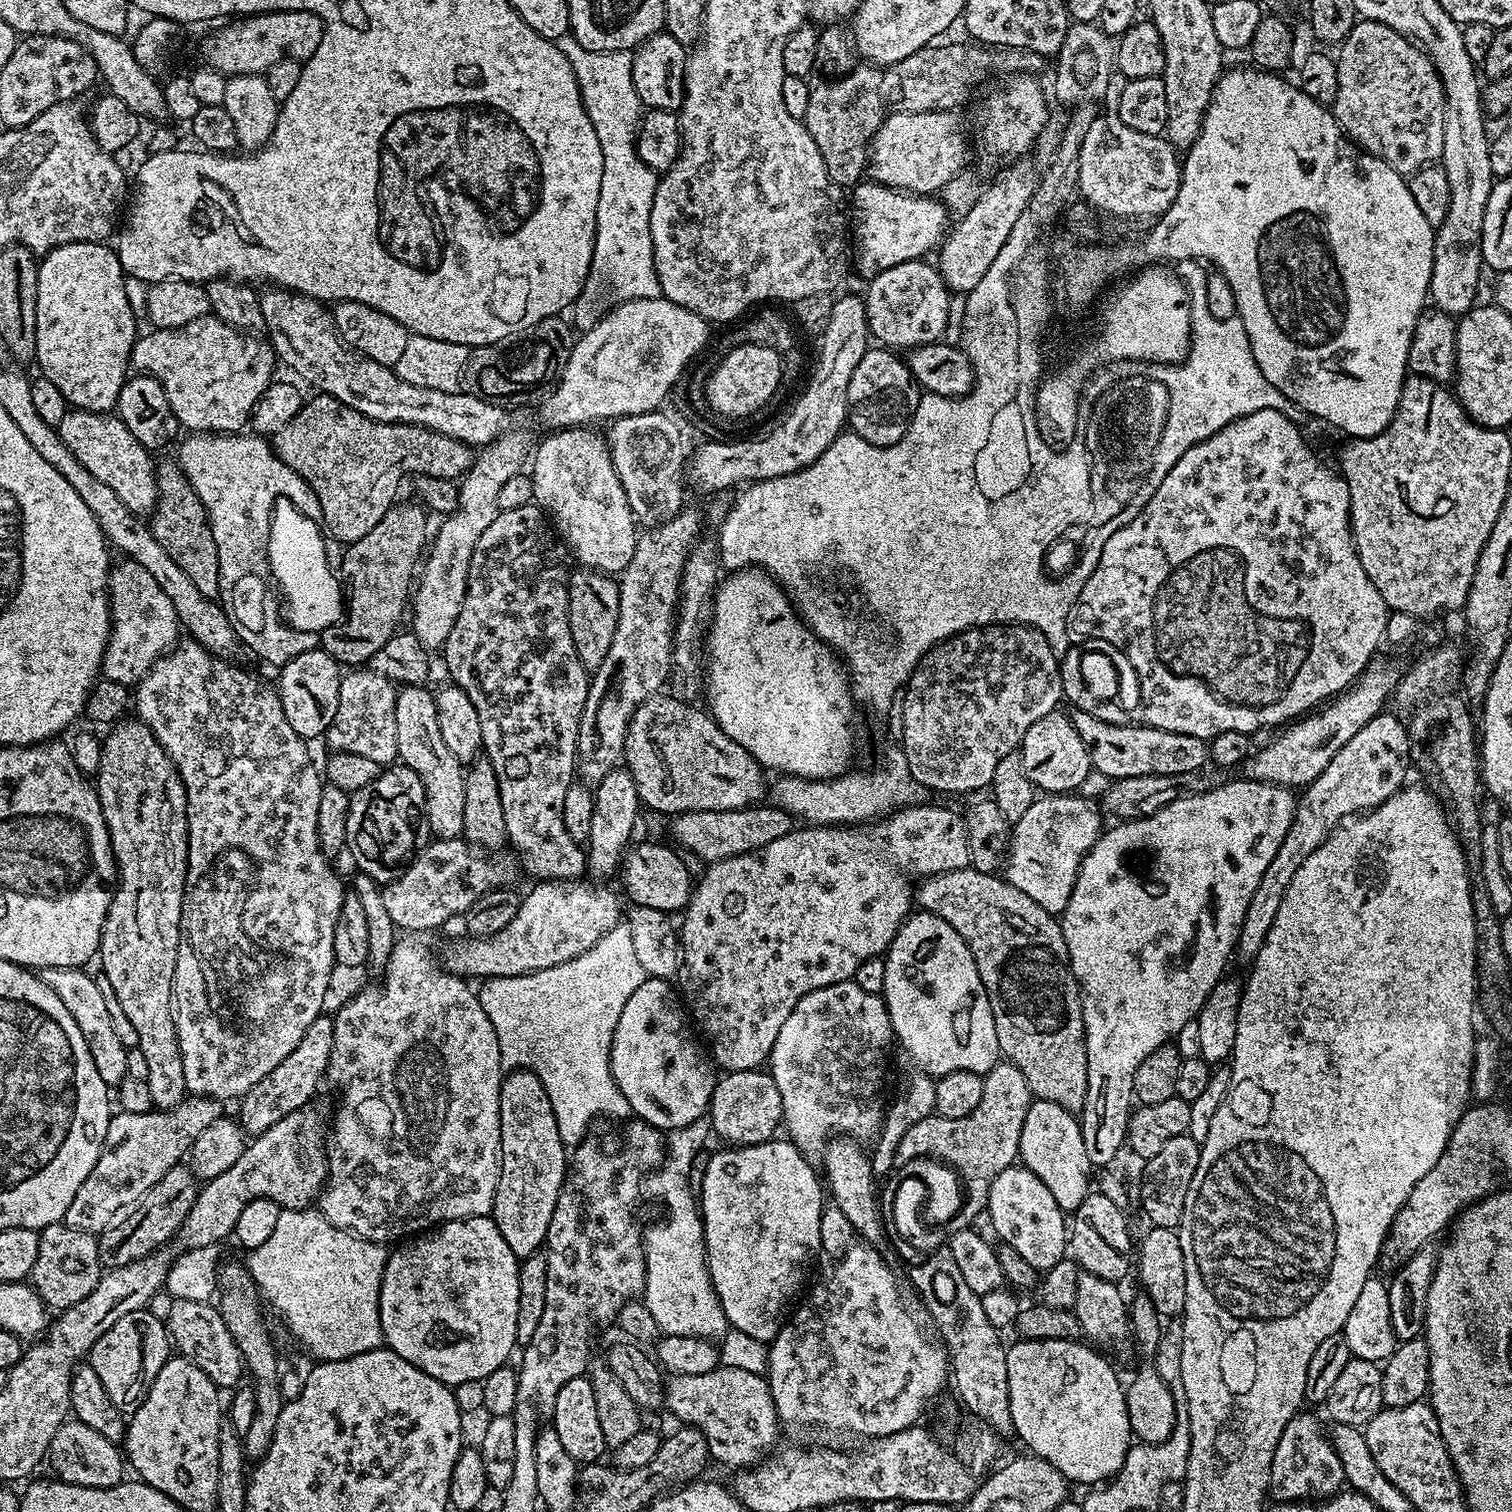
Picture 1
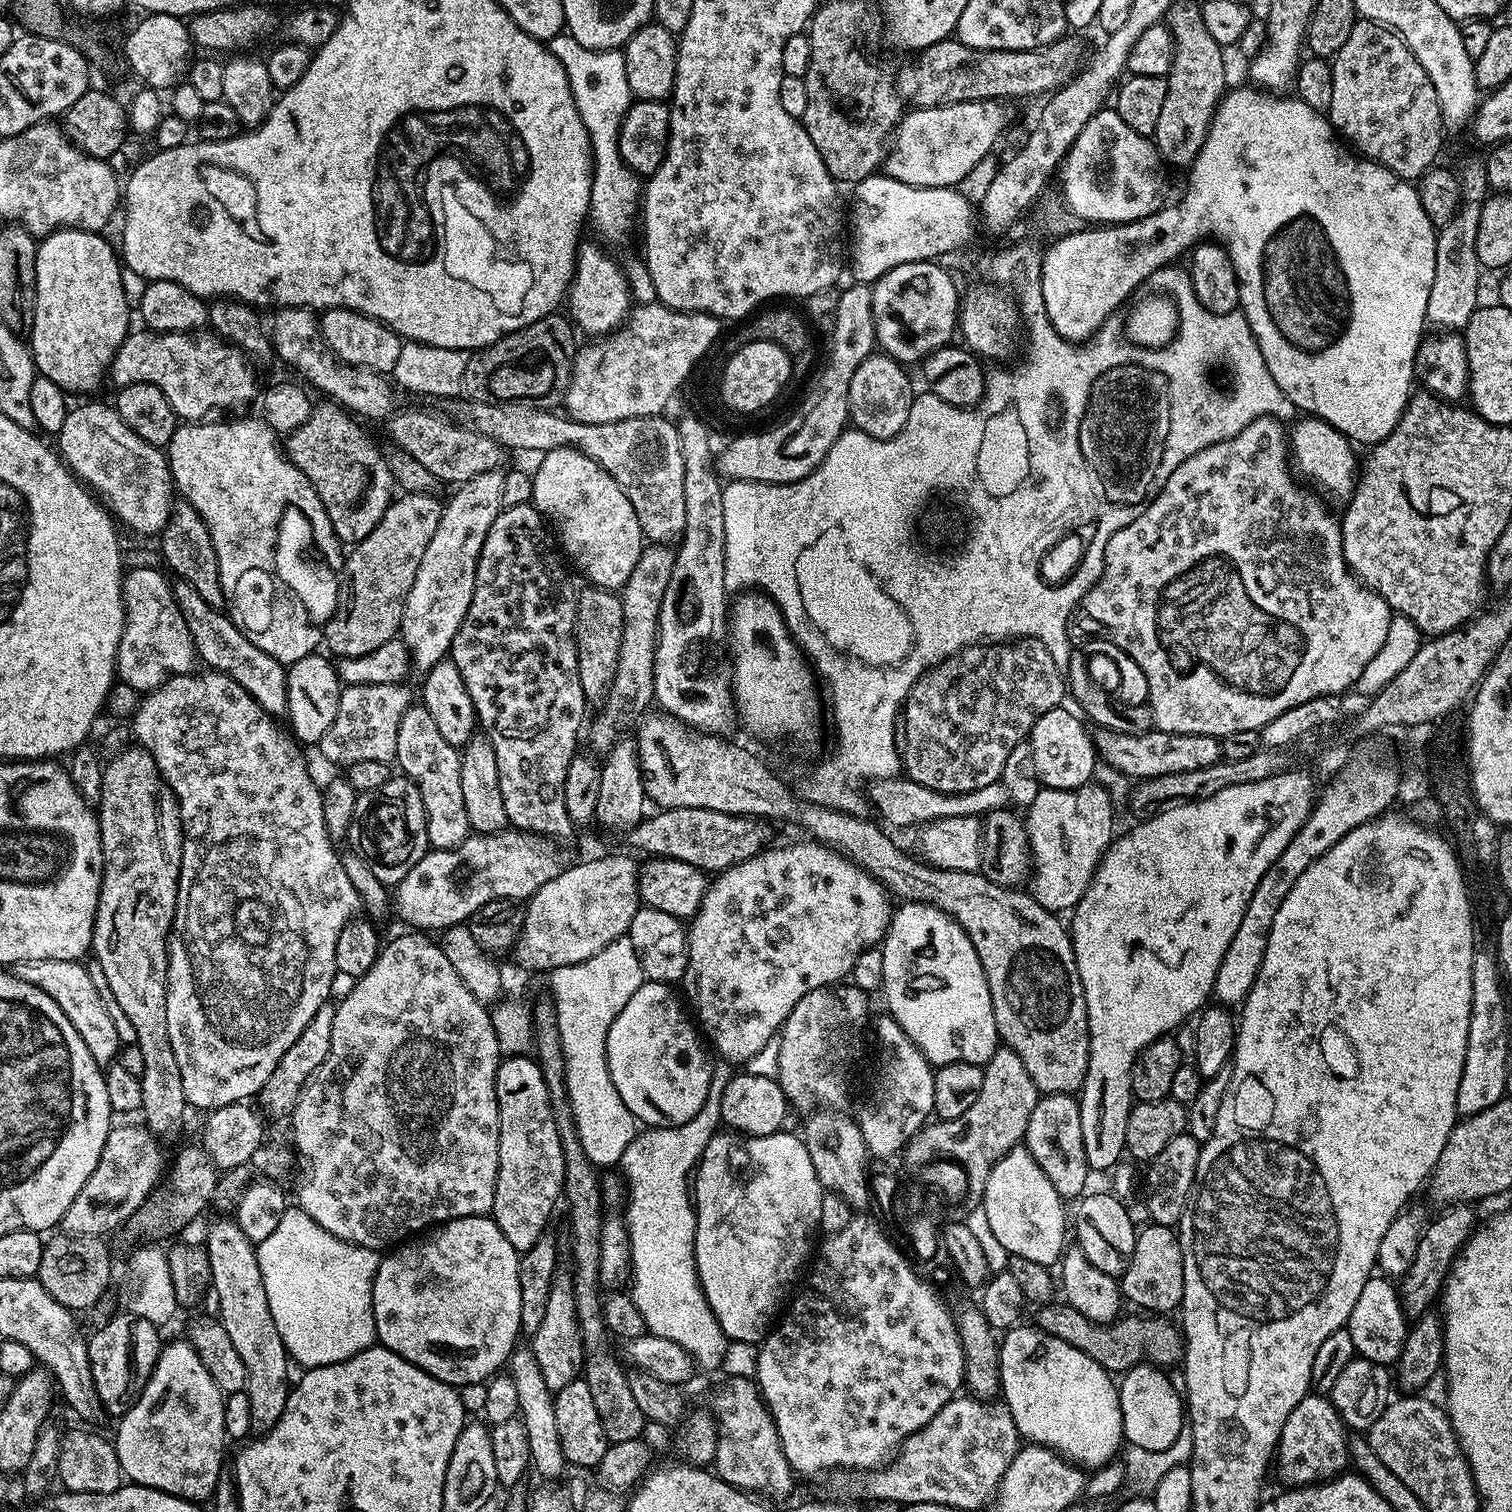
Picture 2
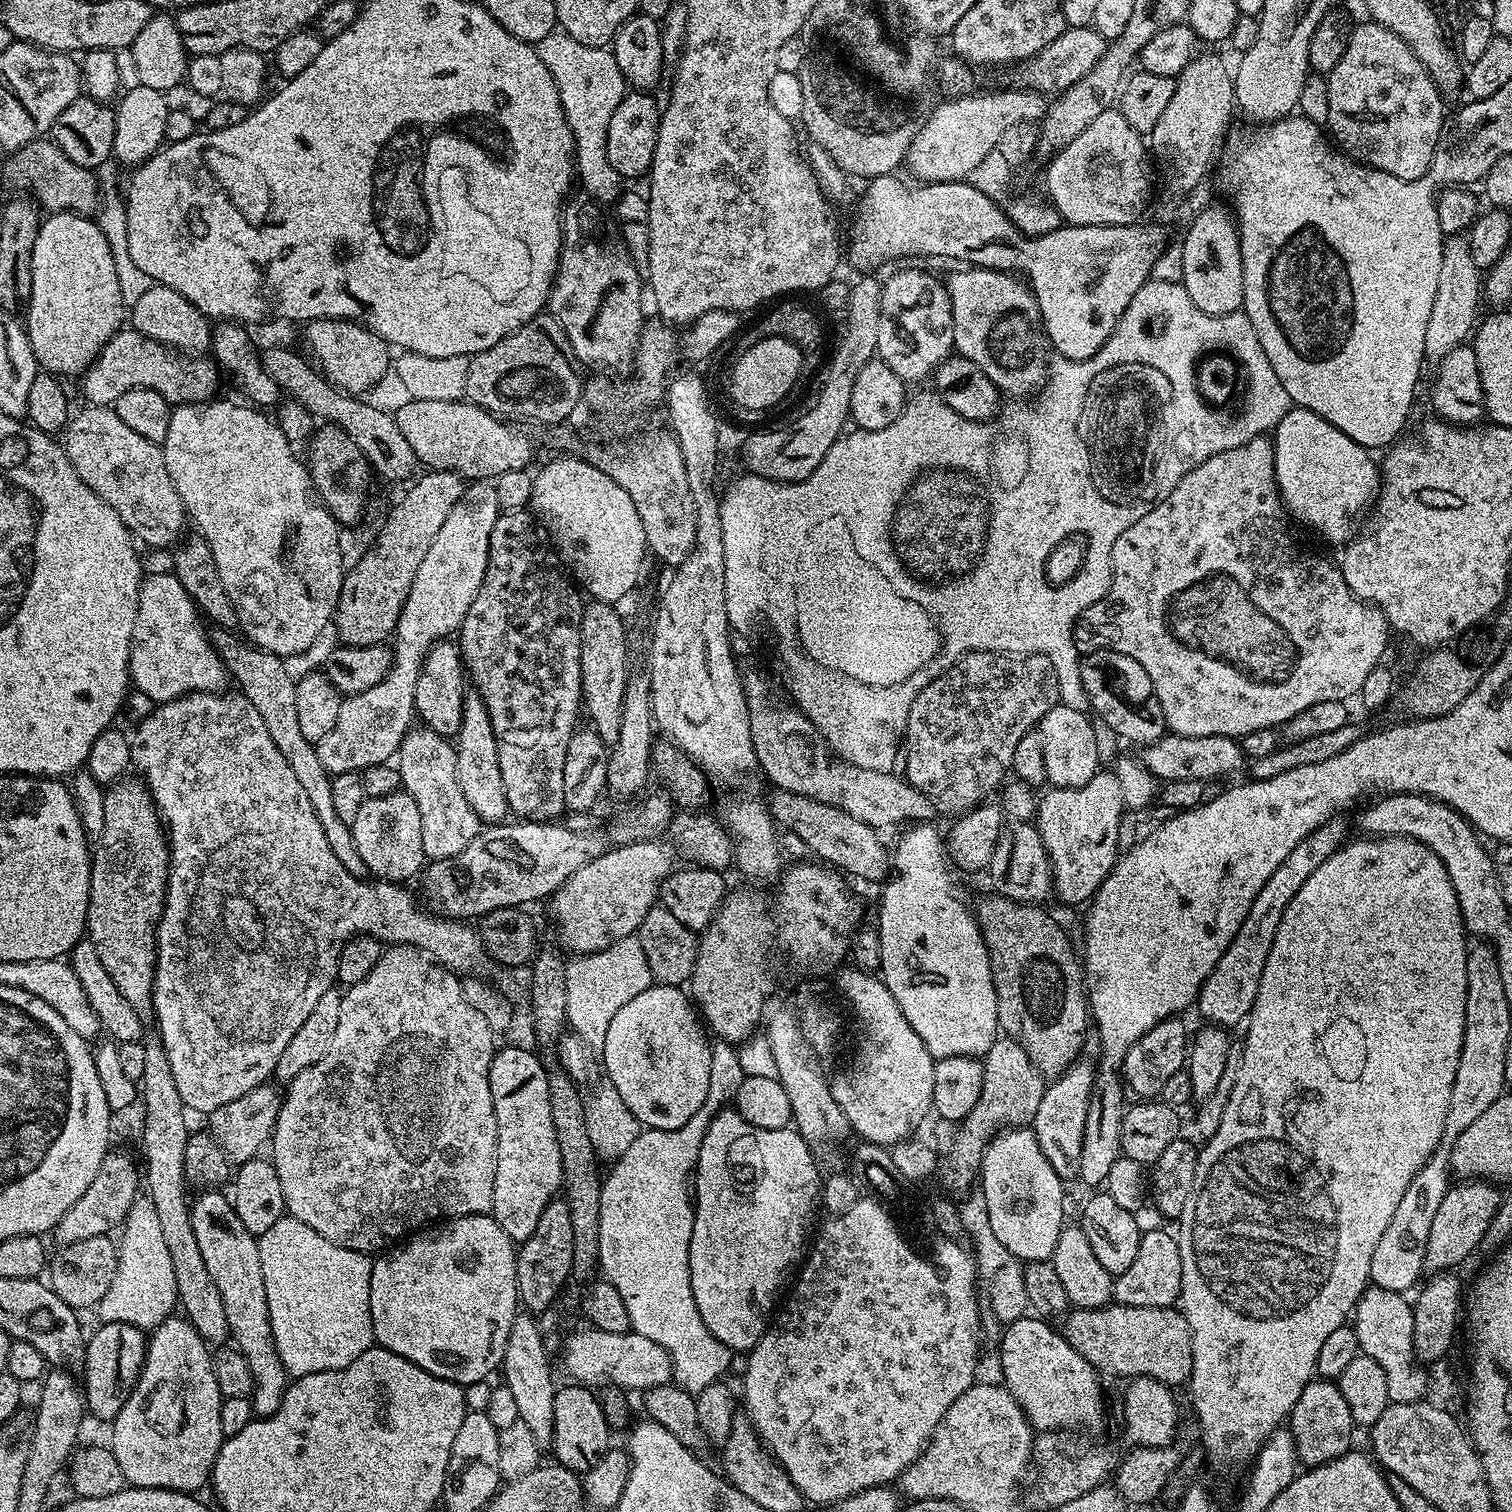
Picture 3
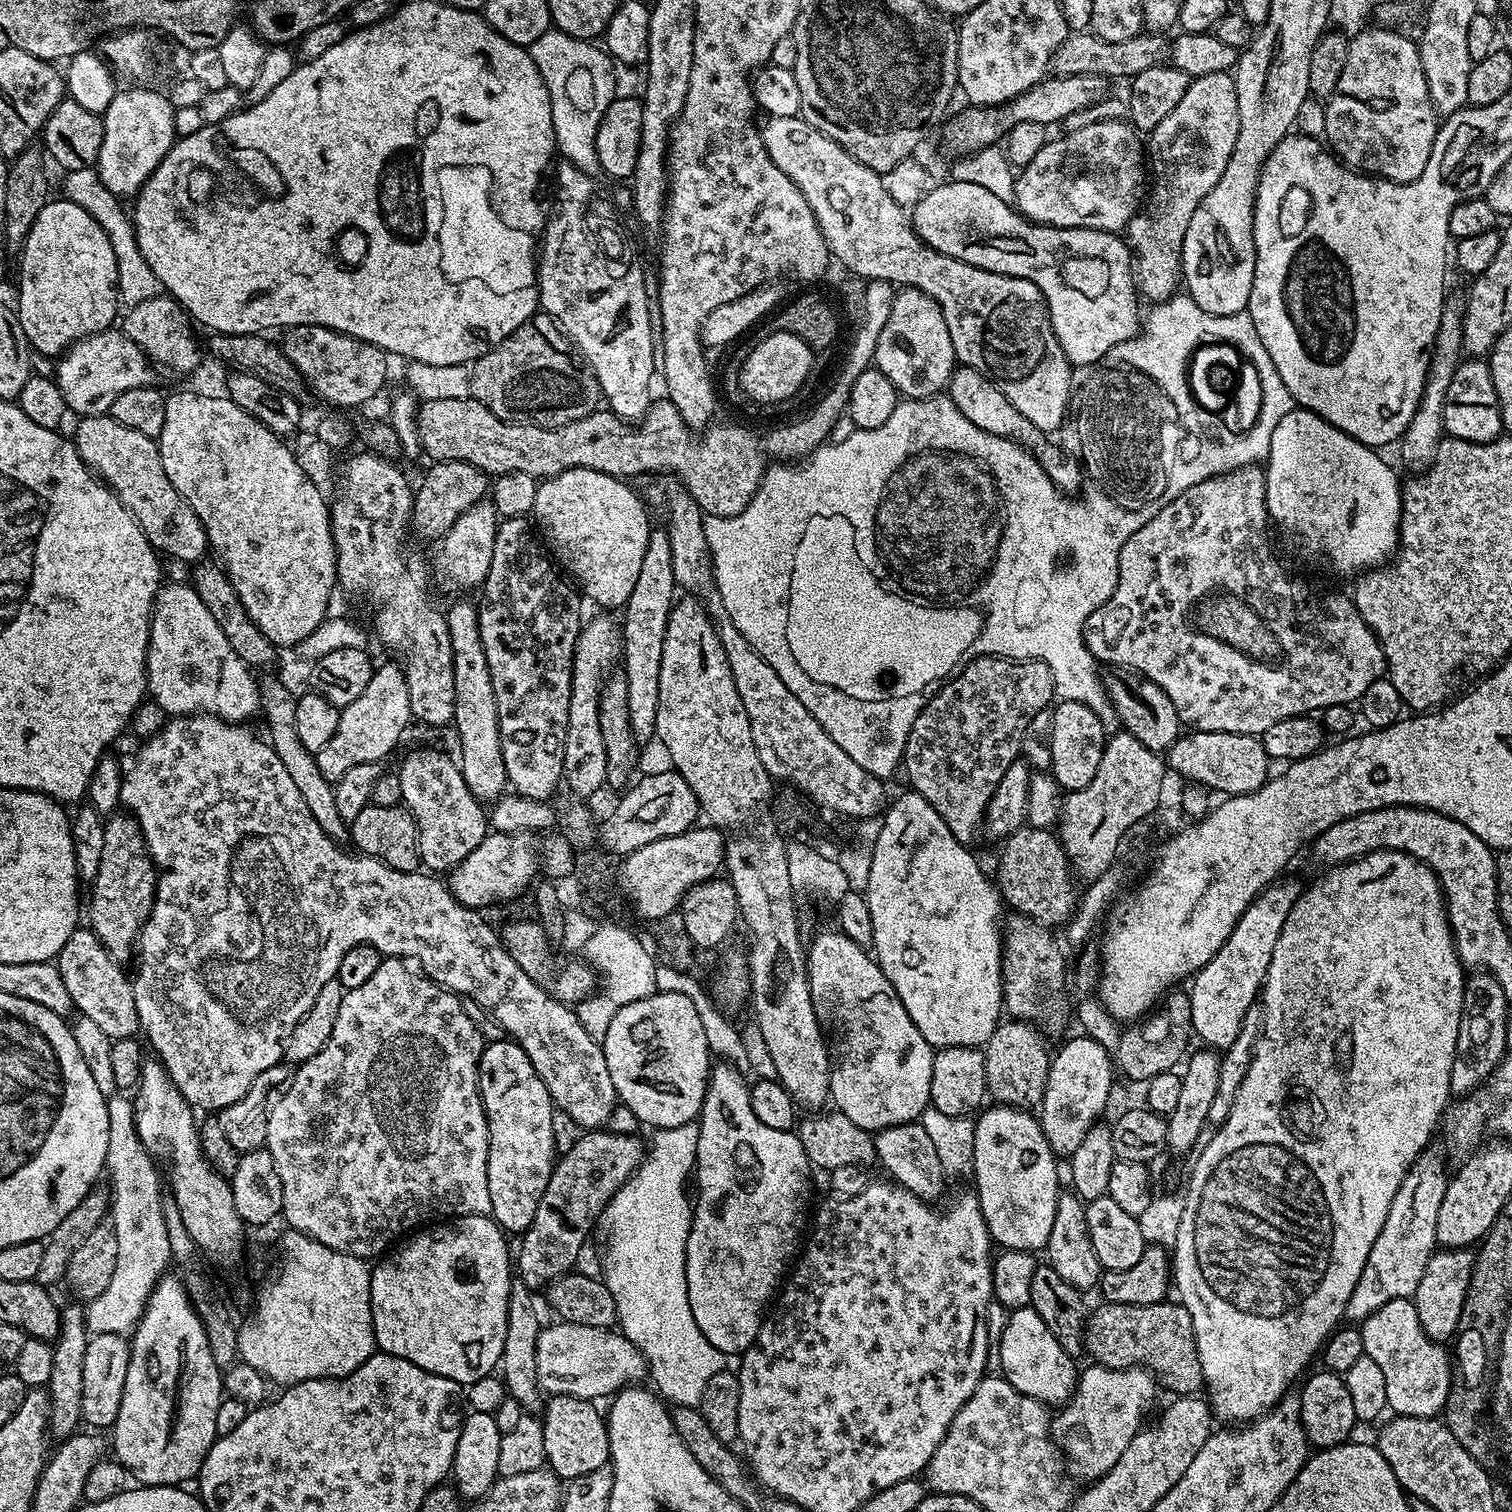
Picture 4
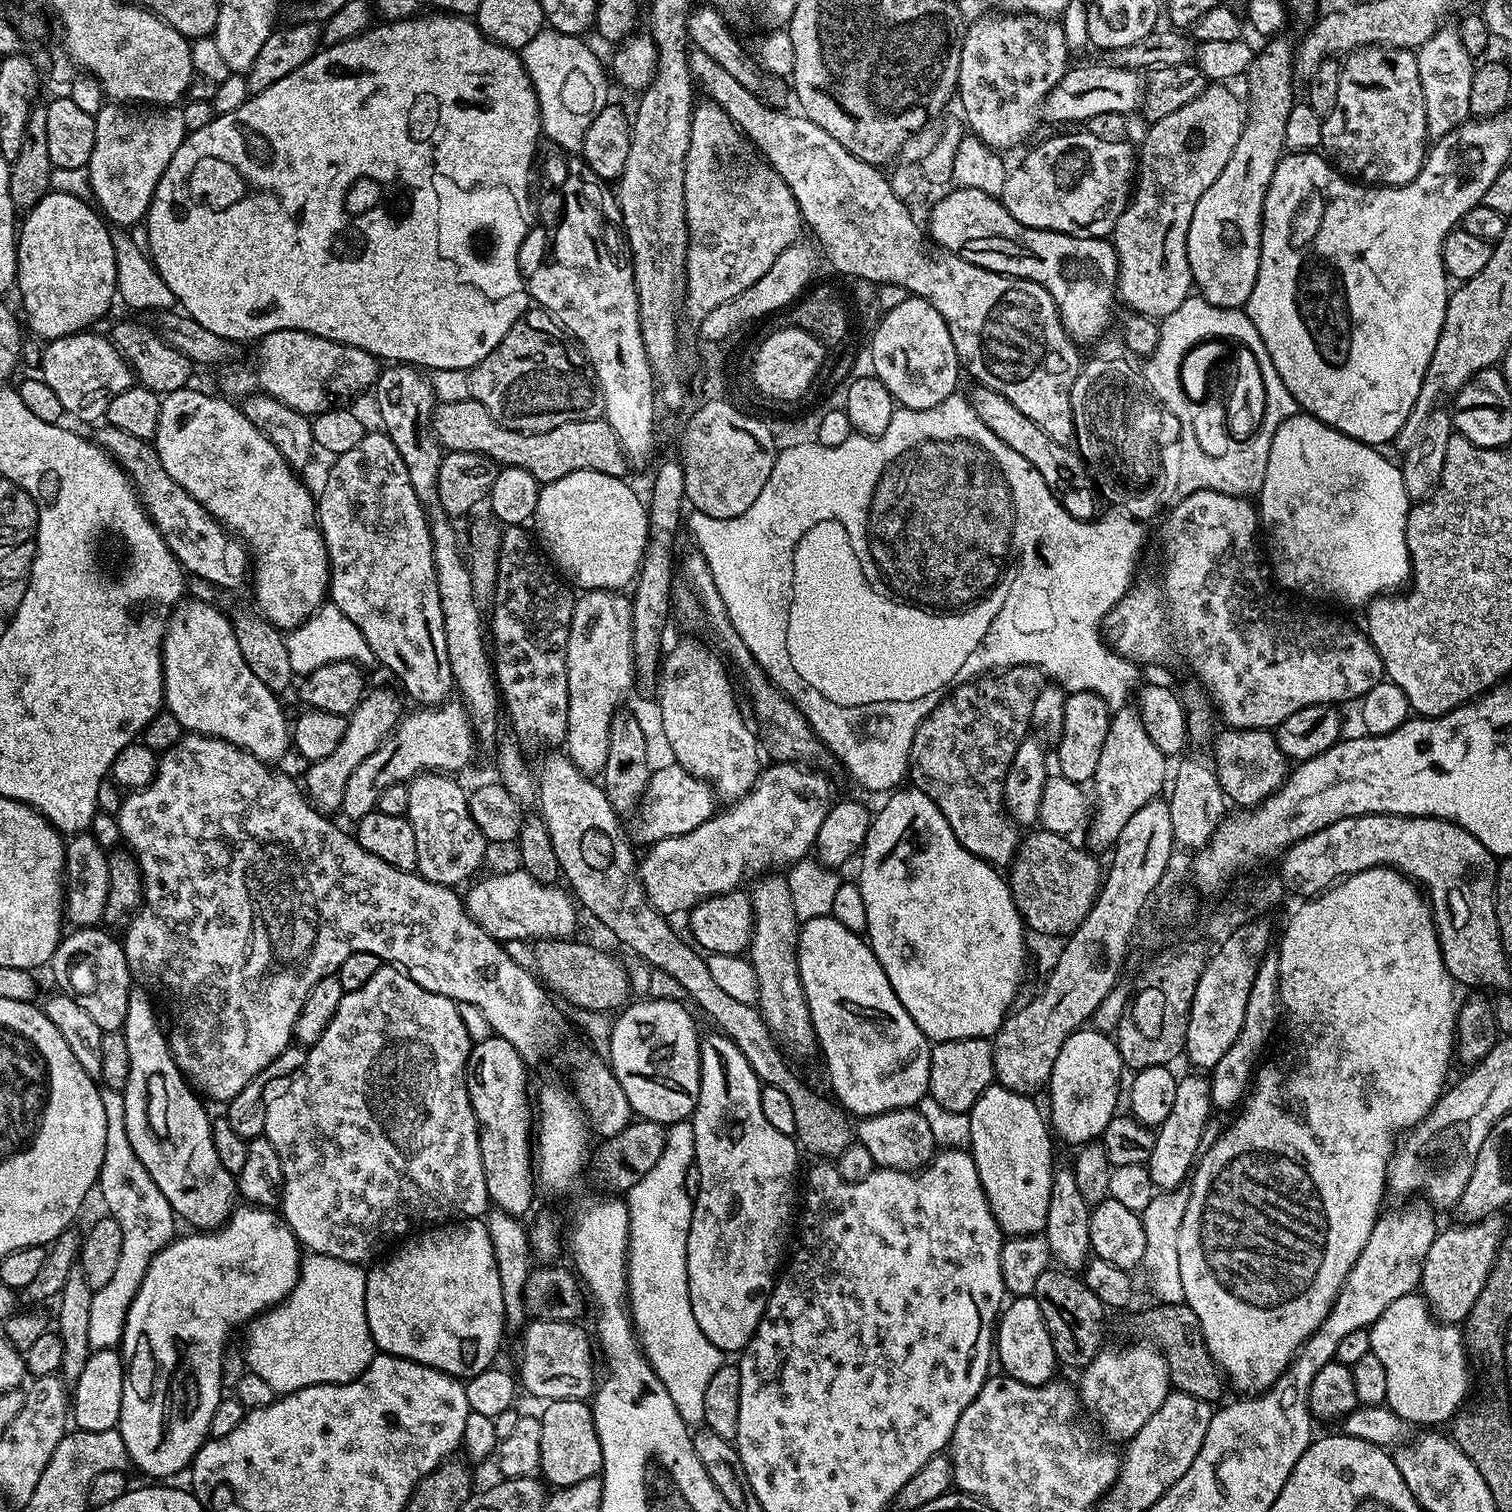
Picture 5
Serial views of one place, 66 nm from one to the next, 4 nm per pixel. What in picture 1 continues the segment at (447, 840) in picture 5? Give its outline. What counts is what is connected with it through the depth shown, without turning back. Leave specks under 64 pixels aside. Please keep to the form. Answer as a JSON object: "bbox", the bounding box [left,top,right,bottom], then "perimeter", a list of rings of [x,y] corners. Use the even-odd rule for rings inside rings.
{"bbox":[396,686,466,840],"perimeter":[[[404,686],[396,692],[396,733],[398,734],[398,750],[396,755],[399,763],[405,764],[418,778],[422,778],[422,786],[426,790],[426,818],[428,819],[429,833],[438,840],[455,840],[463,833],[462,817],[466,803],[464,789],[465,769],[450,754],[446,742],[442,742],[442,730],[438,730],[438,710],[436,697],[431,691],[427,692],[424,686]]]}

